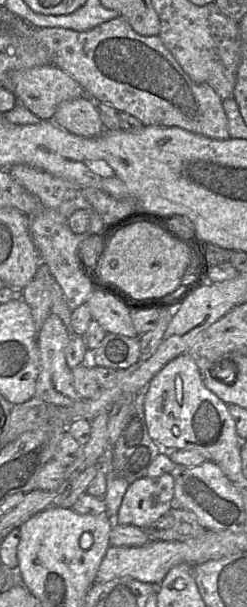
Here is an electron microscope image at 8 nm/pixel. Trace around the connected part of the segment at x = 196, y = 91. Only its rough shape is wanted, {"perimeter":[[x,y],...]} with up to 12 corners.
{"perimeter":[[123,16],[36,28],[51,64],[144,126],[230,138],[220,96]]}

